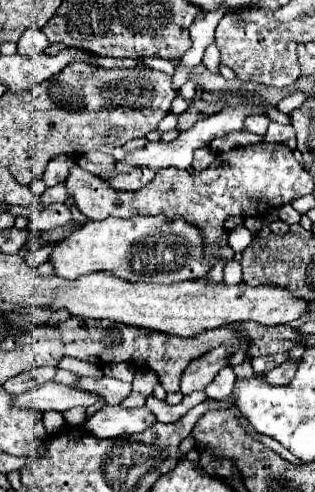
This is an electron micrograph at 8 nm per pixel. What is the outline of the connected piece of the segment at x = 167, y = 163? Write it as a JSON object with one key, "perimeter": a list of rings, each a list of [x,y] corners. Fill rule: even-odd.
{"perimeter":[[[236,104],[236,106],[226,106],[222,108],[218,114],[212,114],[212,116],[206,116],[202,120],[198,120],[190,130],[184,130],[178,134],[176,140],[172,142],[148,142],[146,148],[142,150],[132,150],[132,152],[126,152],[124,160],[116,162],[116,172],[118,174],[130,174],[134,168],[138,166],[146,166],[146,168],[152,168],[152,170],[160,170],[160,168],[180,168],[180,170],[186,170],[190,164],[192,164],[192,156],[194,156],[194,150],[198,148],[206,148],[214,138],[220,138],[232,130],[242,130],[244,126],[244,118],[248,114],[254,114],[254,112],[266,112],[266,116],[274,122],[280,122],[280,124],[290,124],[290,118],[282,112],[278,112],[274,106],[248,106],[248,104]]]}

